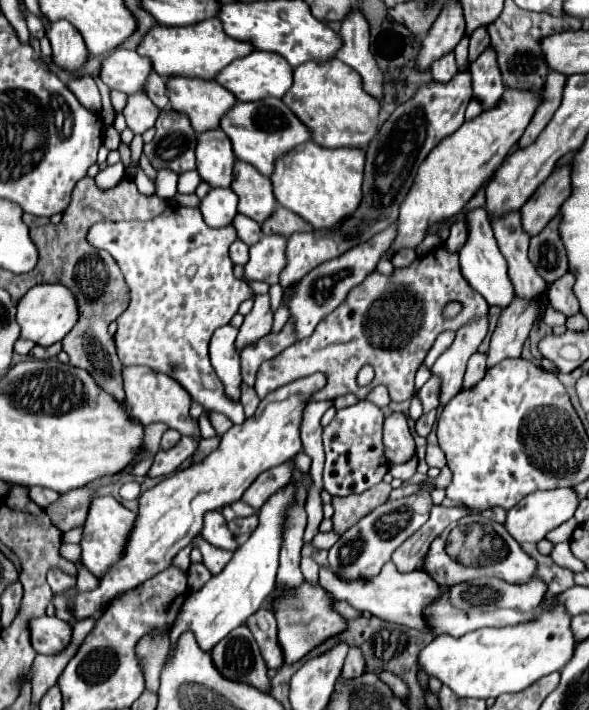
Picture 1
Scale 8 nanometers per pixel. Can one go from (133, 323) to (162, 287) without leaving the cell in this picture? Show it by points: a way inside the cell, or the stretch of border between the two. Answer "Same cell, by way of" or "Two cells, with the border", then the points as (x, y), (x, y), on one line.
Same cell, by way of (141, 305)

